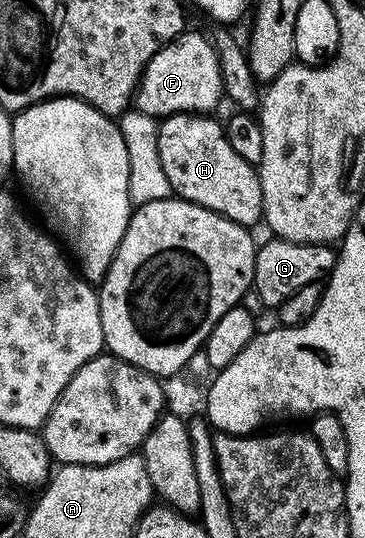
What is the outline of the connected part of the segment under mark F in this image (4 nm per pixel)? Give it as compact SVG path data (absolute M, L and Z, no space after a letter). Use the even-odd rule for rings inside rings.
M186 29L178 39L172 39L151 61L147 61L145 71L137 86L136 110L147 113L160 121L171 115L182 113L213 113L223 103L223 73L219 67L219 57L208 34Z

